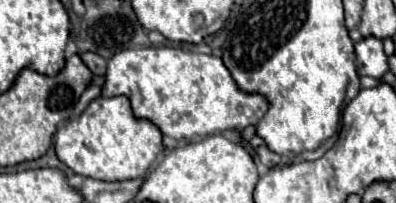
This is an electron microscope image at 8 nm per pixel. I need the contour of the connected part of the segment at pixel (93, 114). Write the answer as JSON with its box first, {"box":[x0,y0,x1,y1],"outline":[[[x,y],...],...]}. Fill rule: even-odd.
{"box":[55,95,163,181],"outline":[[[125,95],[97,97],[79,117],[69,119],[57,131],[55,151],[77,175],[101,181],[125,181],[147,175],[149,167],[163,153],[163,135],[157,125],[133,115]]]}

